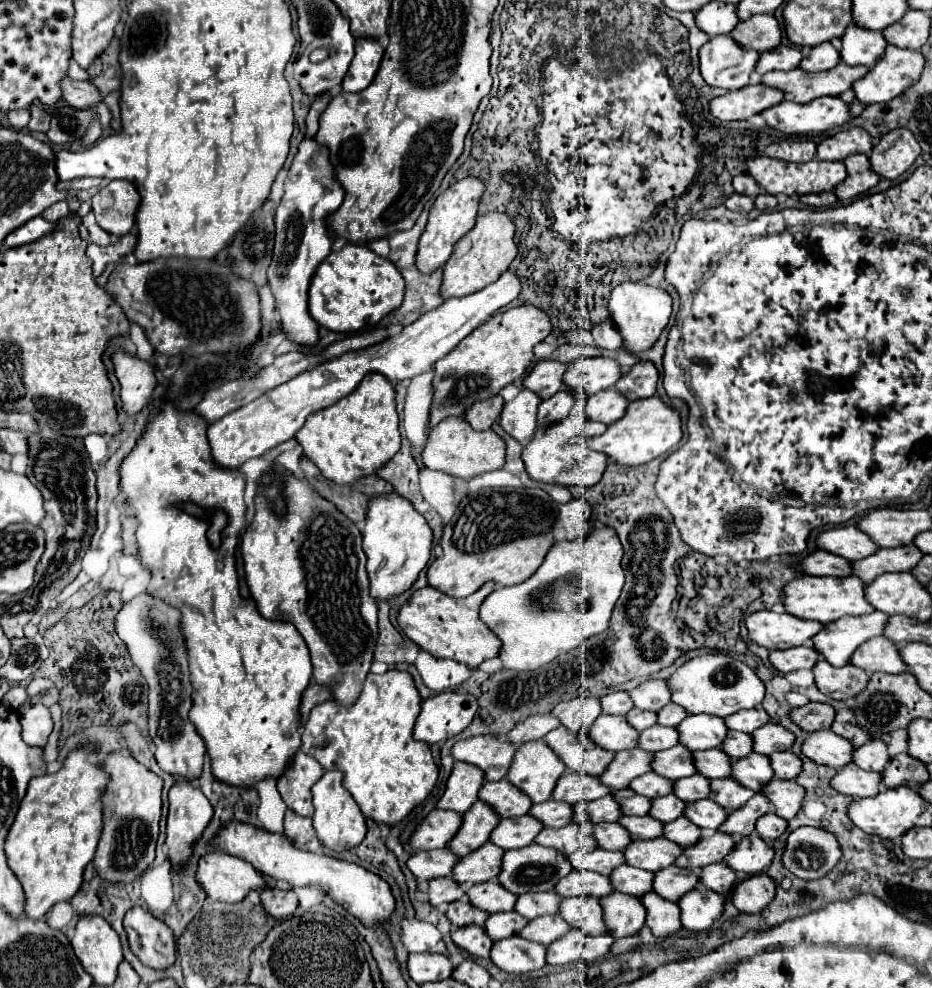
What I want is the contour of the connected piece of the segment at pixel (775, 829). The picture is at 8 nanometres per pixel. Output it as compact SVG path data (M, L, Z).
M767 813L767 815L763 815L763 817L757 821L755 831L759 833L761 839L765 839L765 841L775 841L775 839L779 839L779 837L787 831L787 821L781 819L781 817L775 815L775 813Z

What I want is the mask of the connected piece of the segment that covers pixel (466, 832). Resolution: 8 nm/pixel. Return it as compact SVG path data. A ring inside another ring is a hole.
M485 801L473 803L473 807L463 815L463 825L457 831L457 835L449 841L449 849L457 851L459 857L469 855L471 851L479 849L485 841L489 841L493 827L501 821L499 815L495 815L493 807Z

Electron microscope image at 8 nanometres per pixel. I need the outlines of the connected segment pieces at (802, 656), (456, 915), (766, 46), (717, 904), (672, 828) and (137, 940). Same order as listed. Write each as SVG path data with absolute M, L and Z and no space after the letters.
M791 647L785 651L771 651L769 659L779 673L789 673L795 669L811 669L817 663L819 653L813 647Z
M459 899L459 901L449 903L447 917L455 927L463 927L463 925L471 925L471 923L485 925L489 913L483 911L483 909L477 909L475 905L471 905L469 899Z
M753 15L753 19L741 21L729 33L741 47L753 51L771 51L781 43L781 29L773 15Z
M695 887L687 895L683 895L677 905L681 907L683 927L699 933L709 929L723 915L725 899L709 889Z
M681 817L665 825L665 837L679 843L681 847L691 847L693 843L697 843L697 839L701 839L701 827Z
M135 905L125 913L123 927L133 955L147 967L165 969L175 961L175 939L171 929Z

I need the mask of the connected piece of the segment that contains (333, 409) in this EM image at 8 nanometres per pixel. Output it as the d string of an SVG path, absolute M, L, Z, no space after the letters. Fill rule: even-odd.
M377 373L367 375L361 381L357 391L353 391L351 395L337 401L337 405L321 409L321 413L319 411L313 413L305 421L301 431L297 431L295 439L303 447L303 455L319 467L321 475L325 479L337 483L337 485L353 485L365 475L375 475L389 459L393 459L393 455L401 447L399 417L397 417L397 409L395 409L395 387L393 387L393 383L389 383L383 375L377 375Z

